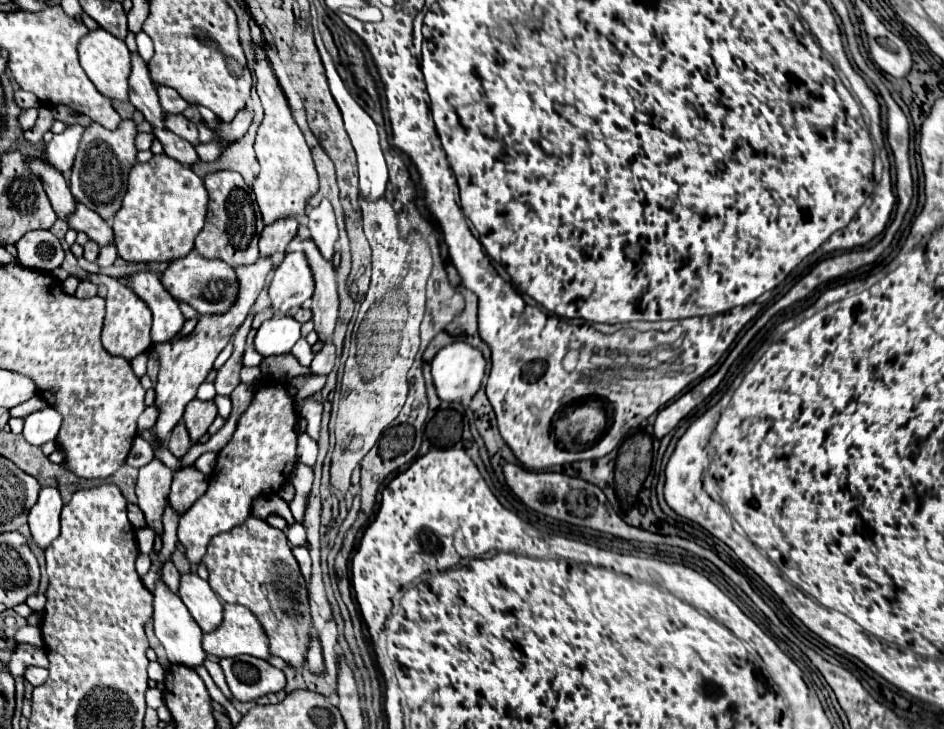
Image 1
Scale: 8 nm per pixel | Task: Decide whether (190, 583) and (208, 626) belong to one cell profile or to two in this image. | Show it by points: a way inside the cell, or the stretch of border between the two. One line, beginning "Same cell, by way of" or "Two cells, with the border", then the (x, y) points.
Same cell, by way of (201, 605)

